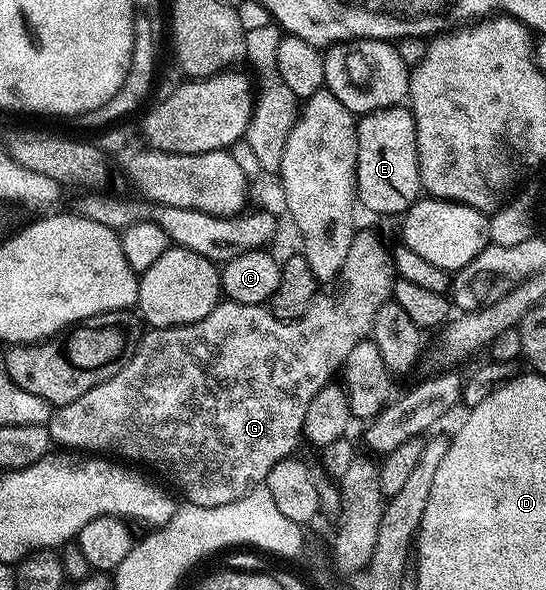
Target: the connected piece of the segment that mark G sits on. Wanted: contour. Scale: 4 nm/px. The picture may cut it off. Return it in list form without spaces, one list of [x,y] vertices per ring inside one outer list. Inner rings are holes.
[[[356,231],[353,242],[349,246],[349,254],[345,254],[345,262],[341,266],[339,275],[333,281],[335,289],[332,292],[320,291],[313,298],[309,310],[299,320],[279,320],[270,310],[270,307],[262,304],[242,304],[224,299],[205,318],[201,318],[192,324],[182,324],[172,328],[151,328],[144,331],[139,338],[139,345],[124,368],[117,370],[113,378],[93,386],[89,394],[81,394],[77,402],[58,405],[51,413],[51,438],[60,449],[74,450],[83,454],[106,454],[108,457],[118,457],[120,461],[131,466],[139,466],[143,463],[144,469],[154,466],[156,477],[164,476],[176,493],[183,495],[182,499],[189,504],[197,506],[225,506],[229,502],[237,502],[246,496],[253,486],[264,483],[267,475],[277,462],[290,457],[295,452],[294,448],[301,443],[300,436],[303,433],[306,411],[310,403],[316,398],[319,391],[331,381],[331,374],[342,369],[344,362],[349,358],[349,350],[357,346],[357,342],[368,339],[371,335],[373,318],[383,303],[392,299],[393,289],[397,273],[393,259],[392,249],[383,245],[383,240],[375,232]]]

